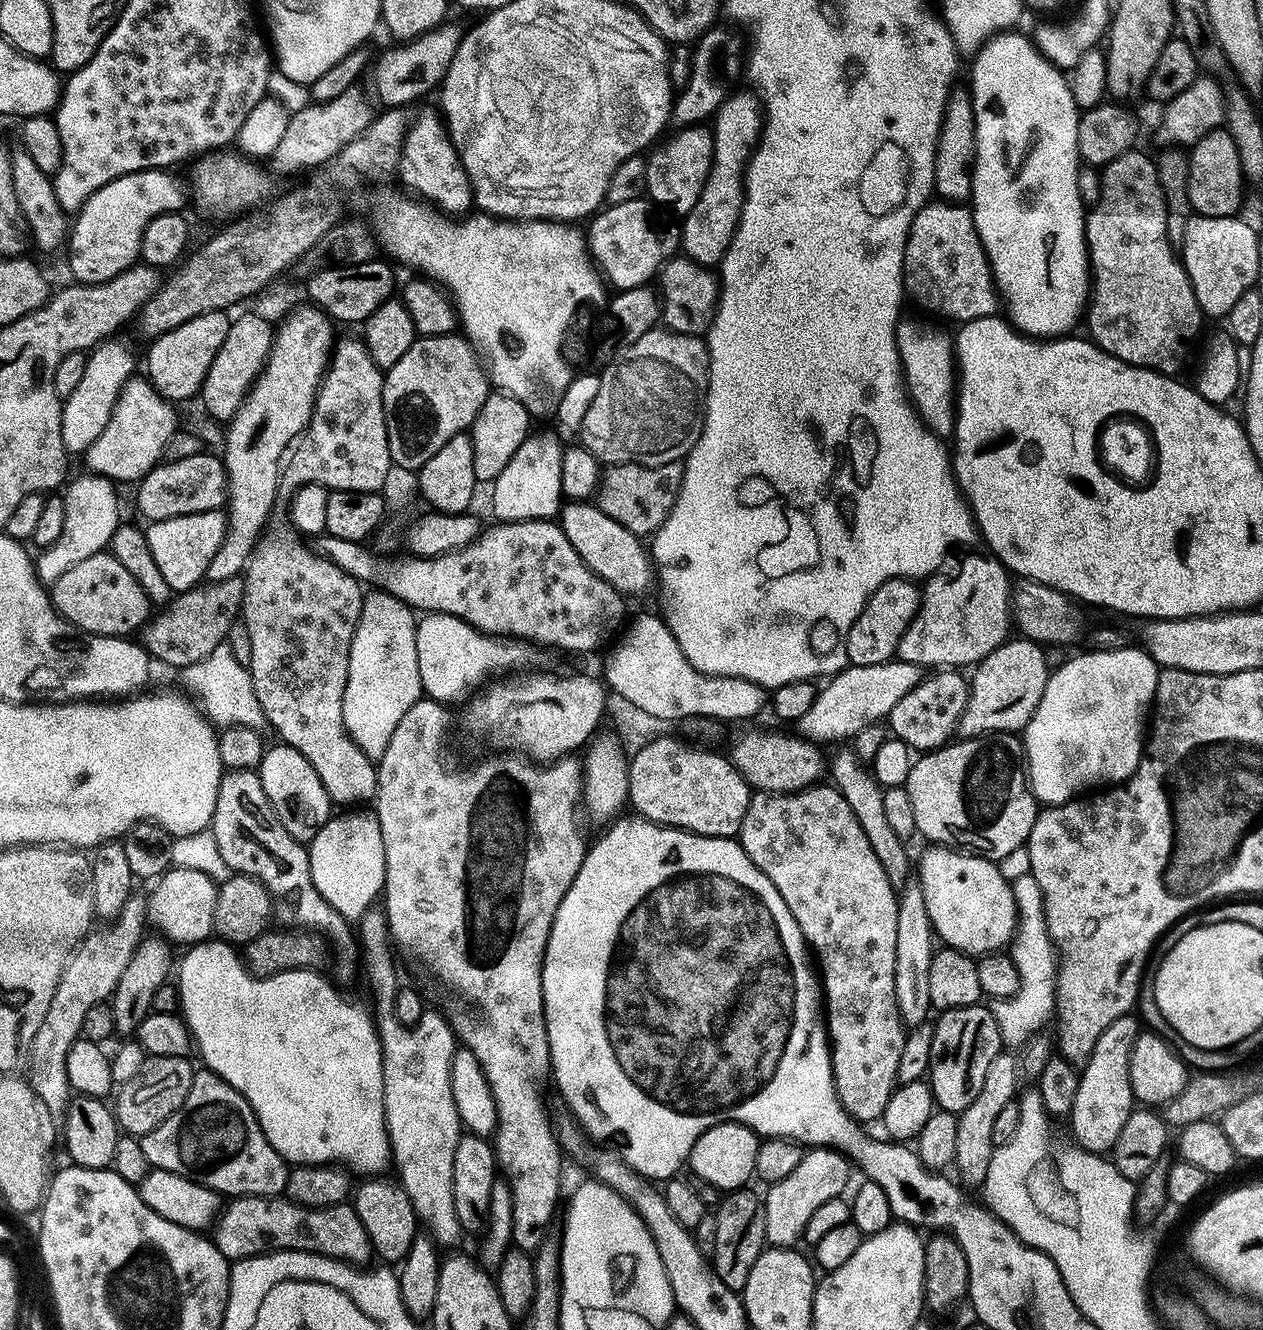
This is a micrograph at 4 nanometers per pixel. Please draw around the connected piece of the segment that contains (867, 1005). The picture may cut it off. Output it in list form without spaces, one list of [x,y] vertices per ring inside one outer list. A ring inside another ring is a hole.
[[[828,782],[814,784],[800,792],[753,791],[746,806],[746,818],[742,818],[738,843],[750,862],[774,882],[774,890],[782,894],[782,902],[786,902],[790,914],[794,914],[794,922],[798,922],[805,945],[814,953],[822,977],[822,1000],[828,1003],[826,1031],[832,1049],[836,1093],[842,1106],[856,1120],[879,1121],[886,1110],[886,1102],[890,1102],[892,1092],[898,1087],[896,1075],[906,1035],[894,990],[897,889],[890,886],[890,878],[886,878],[886,870],[882,870],[882,862],[878,862],[870,838],[866,838],[862,826],[858,826],[850,802],[846,802],[840,791]]]

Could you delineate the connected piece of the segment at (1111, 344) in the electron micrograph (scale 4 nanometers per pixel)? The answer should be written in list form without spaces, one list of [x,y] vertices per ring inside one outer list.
[[[1129,150],[1114,158],[1102,168],[1100,178],[1101,196],[1096,204],[1091,205],[1084,222],[1084,233],[1088,239],[1088,259],[1092,269],[1092,287],[1090,299],[1086,309],[1086,324],[1088,320],[1088,332],[1093,344],[1098,345],[1104,352],[1109,352],[1114,358],[1118,358],[1127,364],[1133,364],[1139,368],[1148,368],[1151,372],[1162,372],[1165,374],[1179,373],[1179,368],[1188,360],[1188,351],[1192,343],[1200,336],[1200,323],[1206,320],[1203,312],[1198,306],[1198,298],[1194,298],[1194,286],[1184,269],[1184,261],[1180,259],[1177,249],[1174,247],[1171,238],[1166,230],[1166,202],[1162,194],[1162,186],[1158,182],[1158,170],[1155,159],[1144,152]]]

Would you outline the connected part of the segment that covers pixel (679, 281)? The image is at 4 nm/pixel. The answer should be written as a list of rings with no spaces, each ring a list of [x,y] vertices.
[[[677,254],[664,263],[658,273],[658,291],[663,327],[680,334],[703,337],[714,322],[720,304],[720,282],[711,267],[699,264],[690,257]]]

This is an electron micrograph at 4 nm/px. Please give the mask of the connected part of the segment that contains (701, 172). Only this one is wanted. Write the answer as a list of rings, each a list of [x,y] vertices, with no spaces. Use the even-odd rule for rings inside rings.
[[[684,126],[666,140],[657,143],[647,157],[647,195],[669,213],[683,214],[694,210],[694,202],[698,202],[698,194],[702,194],[702,186],[706,186],[714,158],[712,129],[708,126]]]

